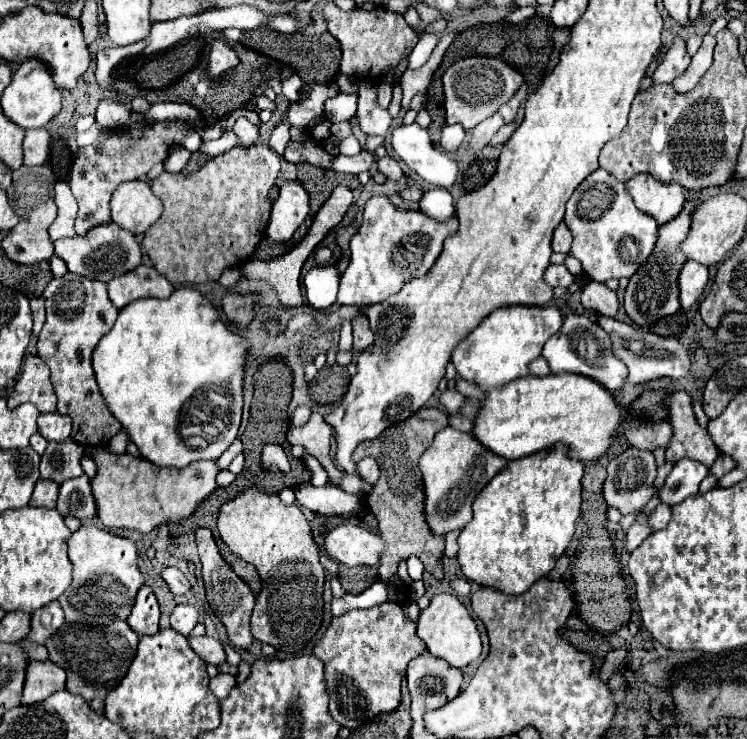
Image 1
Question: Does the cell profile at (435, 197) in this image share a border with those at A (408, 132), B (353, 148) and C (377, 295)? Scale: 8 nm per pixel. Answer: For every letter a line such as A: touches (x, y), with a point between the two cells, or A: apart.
A: touches (442, 187)
B: apart
C: touches (433, 218)

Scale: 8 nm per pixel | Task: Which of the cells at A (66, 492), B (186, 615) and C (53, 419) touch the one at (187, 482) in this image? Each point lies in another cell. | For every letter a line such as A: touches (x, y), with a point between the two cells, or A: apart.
A: touches (93, 497)
B: apart
C: apart

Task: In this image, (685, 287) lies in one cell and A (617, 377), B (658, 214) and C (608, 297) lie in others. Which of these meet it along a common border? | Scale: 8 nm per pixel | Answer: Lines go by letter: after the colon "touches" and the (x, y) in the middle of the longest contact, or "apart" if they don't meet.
A: apart
B: apart
C: apart

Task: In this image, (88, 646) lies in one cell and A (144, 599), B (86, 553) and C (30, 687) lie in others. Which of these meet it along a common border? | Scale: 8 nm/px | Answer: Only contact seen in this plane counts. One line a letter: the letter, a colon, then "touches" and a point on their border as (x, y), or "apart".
A: touches (132, 628)
B: touches (95, 625)
C: touches (62, 670)

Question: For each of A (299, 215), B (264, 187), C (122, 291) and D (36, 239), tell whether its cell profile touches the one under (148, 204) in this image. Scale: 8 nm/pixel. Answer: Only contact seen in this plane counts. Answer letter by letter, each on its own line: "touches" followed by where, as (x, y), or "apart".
A: apart
B: touches (161, 205)
C: apart
D: apart

